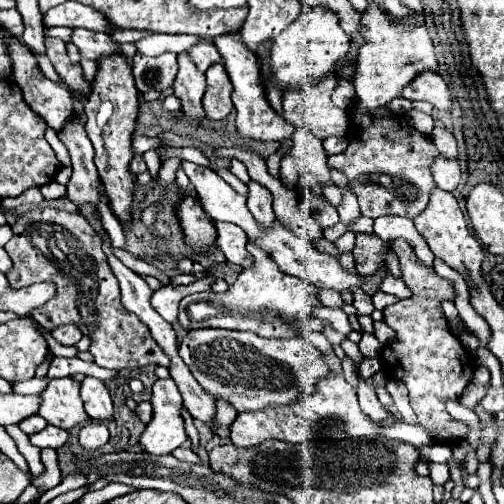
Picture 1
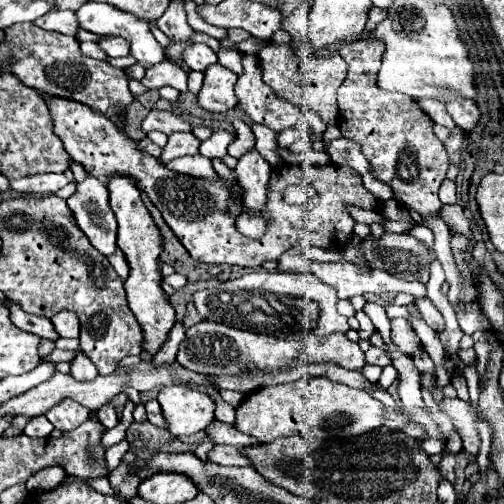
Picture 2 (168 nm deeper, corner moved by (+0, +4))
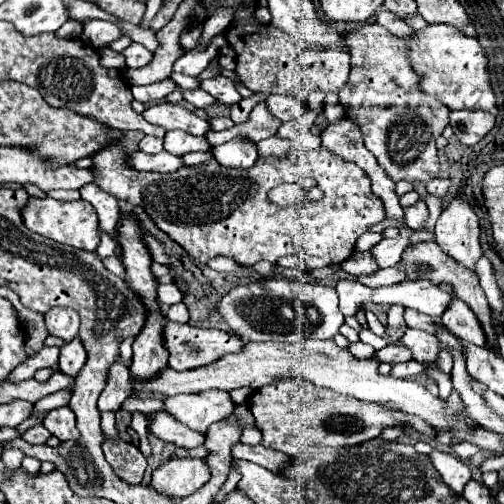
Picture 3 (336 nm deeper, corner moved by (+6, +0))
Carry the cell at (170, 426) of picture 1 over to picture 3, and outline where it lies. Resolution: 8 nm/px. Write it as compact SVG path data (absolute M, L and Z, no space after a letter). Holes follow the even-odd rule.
M210 389L194 395L174 395L164 401L166 411L196 431L206 431L212 423L228 417L234 411L234 401L228 391Z

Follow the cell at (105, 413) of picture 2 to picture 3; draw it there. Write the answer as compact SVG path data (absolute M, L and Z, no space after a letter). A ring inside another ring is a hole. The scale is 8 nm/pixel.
M122 361L112 363L108 369L106 385L104 385L100 399L98 399L98 409L116 413L120 409L122 401L132 395L132 385L130 385L132 381L130 379L132 379L130 369Z

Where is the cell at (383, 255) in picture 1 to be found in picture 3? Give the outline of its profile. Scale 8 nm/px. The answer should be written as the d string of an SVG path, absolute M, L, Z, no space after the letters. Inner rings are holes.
M420 243L416 247L408 247L402 255L402 263L406 267L406 273L408 273L408 279L428 279L428 281L434 281L434 283L450 283L454 287L454 291L458 293L458 297L468 303L470 309L474 309L476 317L482 321L482 327L486 329L486 337L490 337L490 345L492 349L496 351L496 335L494 335L494 329L490 325L490 307L488 307L488 301L486 301L486 295L478 283L478 275L476 271L468 269L466 265L460 265L458 261L454 261L450 255L446 255L436 243Z

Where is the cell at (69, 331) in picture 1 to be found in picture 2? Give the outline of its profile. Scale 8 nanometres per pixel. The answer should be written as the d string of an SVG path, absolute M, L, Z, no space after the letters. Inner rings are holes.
M72 311L56 313L56 317L52 317L52 325L60 337L78 337L80 325L78 325L78 317Z

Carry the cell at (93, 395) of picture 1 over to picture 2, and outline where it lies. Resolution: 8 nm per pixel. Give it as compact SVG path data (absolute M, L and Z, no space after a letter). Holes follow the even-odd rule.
M78 353L78 355L74 357L74 361L72 361L72 371L70 371L70 375L72 375L76 381L86 383L86 381L94 381L94 379L98 377L98 371L96 371L94 363L92 363L84 353Z

